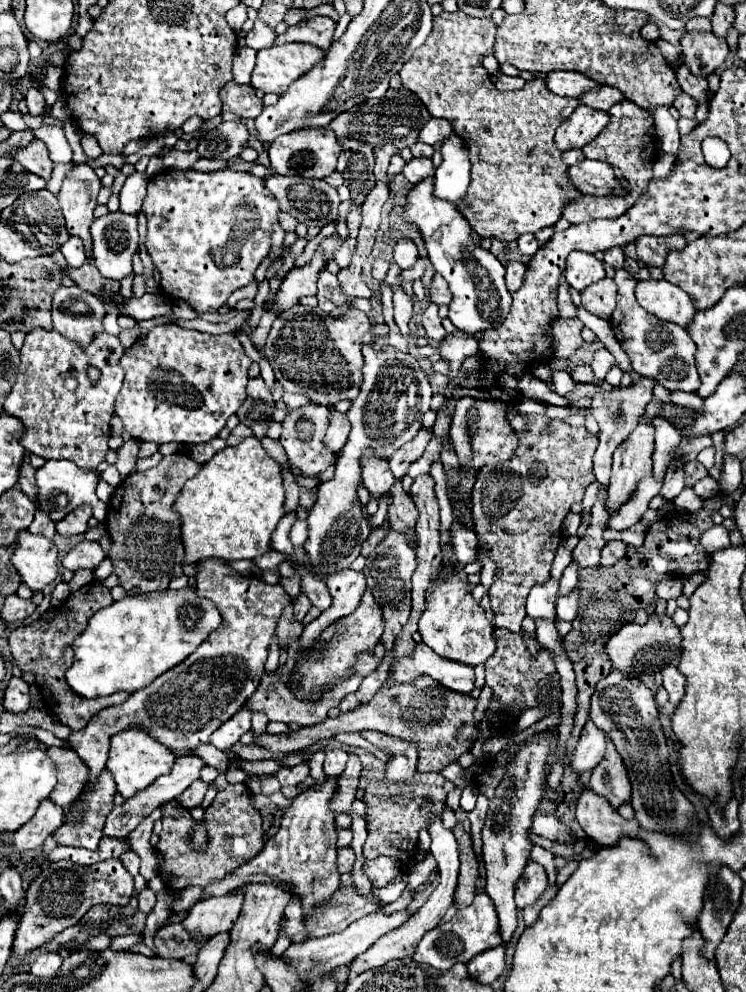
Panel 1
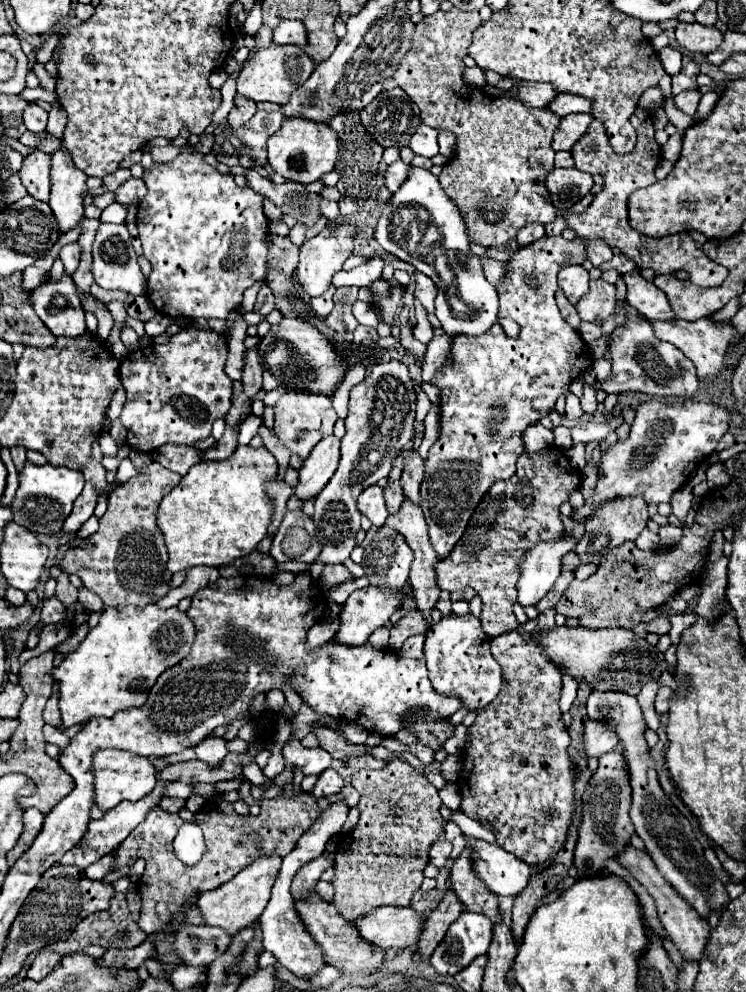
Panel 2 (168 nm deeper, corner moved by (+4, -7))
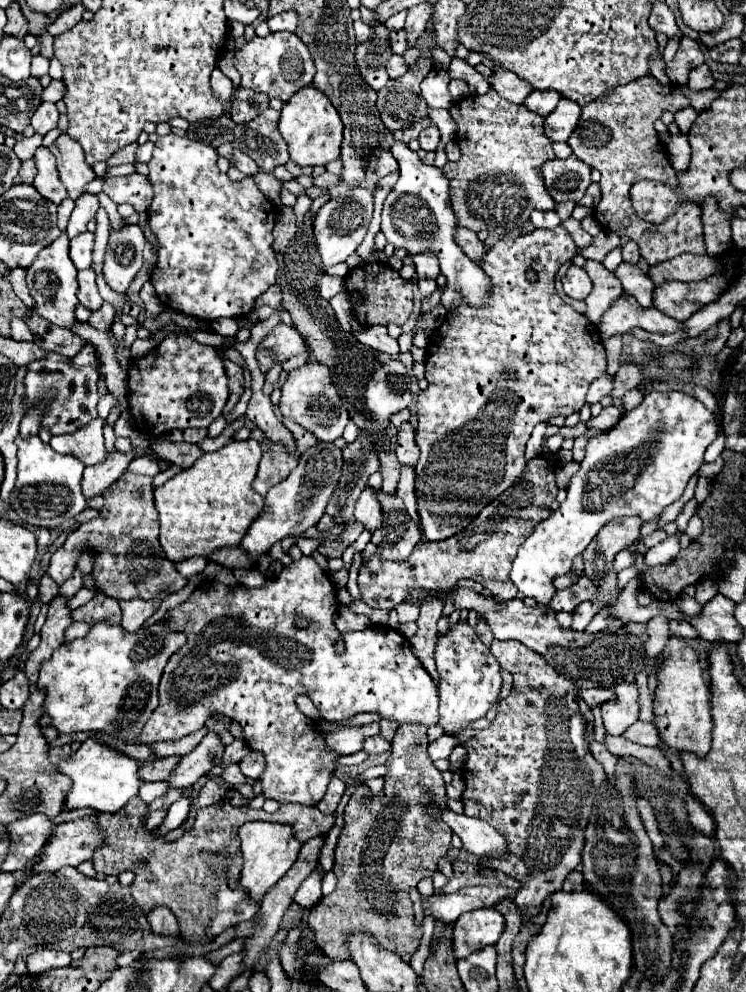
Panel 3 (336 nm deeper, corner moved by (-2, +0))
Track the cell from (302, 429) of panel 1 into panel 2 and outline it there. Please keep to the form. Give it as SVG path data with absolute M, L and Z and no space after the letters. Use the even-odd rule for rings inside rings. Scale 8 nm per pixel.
M288 391L280 397L280 401L274 407L274 433L280 439L280 443L296 457L304 461L308 453L312 451L312 445L316 445L326 435L332 435L334 423L338 419L336 411L330 405L330 399L326 395L306 393L306 391Z

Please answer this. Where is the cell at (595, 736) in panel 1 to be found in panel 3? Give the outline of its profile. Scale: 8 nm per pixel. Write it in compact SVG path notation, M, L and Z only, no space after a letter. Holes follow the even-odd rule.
M622 682L622 686L614 686L614 698L602 704L602 720L608 734L620 736L638 720L638 696L640 692L634 682Z

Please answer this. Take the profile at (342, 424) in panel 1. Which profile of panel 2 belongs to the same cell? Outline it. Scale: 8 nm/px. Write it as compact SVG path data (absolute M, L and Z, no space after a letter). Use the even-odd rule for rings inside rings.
M330 435L324 437L308 455L308 459L302 463L302 469L298 471L300 483L294 487L294 493L300 499L316 497L320 489L330 481L338 467L340 459L340 439Z

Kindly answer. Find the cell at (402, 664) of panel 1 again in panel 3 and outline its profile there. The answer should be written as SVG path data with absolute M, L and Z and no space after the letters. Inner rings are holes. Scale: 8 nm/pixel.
M302 556L300 560L286 564L282 574L276 580L268 580L264 588L240 590L217 580L203 581L202 586L198 586L186 602L166 612L168 630L184 632L188 640L178 652L174 652L174 656L170 656L164 668L160 680L160 704L146 722L138 742L152 744L158 740L180 740L190 732L200 730L206 718L210 718L214 712L222 712L242 726L248 748L266 756L266 770L260 774L262 794L280 804L290 802L316 806L326 794L330 774L336 770L336 760L340 754L334 754L330 748L326 748L326 740L320 738L318 724L298 710L294 702L296 694L310 694L324 720L348 720L360 712L378 712L382 718L396 720L398 724L436 724L436 684L412 654L408 642L400 642L400 632L386 628L384 624L372 624L360 632L340 634L332 622L334 604L334 586L312 556ZM302 616L310 618L312 622L308 628L298 630L294 628L294 620ZM340 638L344 642L342 654L338 654L334 648Z

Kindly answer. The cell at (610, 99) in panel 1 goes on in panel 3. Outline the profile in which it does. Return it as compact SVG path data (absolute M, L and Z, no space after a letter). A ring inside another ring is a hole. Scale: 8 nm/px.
M534 90L530 94L530 98L526 98L524 104L528 106L528 110L544 116L544 114L550 114L554 110L554 106L558 104L558 100L560 100L560 94L556 94L556 92L550 92L550 90L548 92Z

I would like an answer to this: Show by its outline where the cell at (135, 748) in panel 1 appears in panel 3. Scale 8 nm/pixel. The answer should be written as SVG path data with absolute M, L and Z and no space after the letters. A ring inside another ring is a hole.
M84 740L80 748L70 756L58 762L56 770L72 780L72 788L64 798L64 806L68 810L76 808L92 808L94 812L118 812L130 798L138 796L140 778L138 778L138 762L126 754L100 746L94 740Z

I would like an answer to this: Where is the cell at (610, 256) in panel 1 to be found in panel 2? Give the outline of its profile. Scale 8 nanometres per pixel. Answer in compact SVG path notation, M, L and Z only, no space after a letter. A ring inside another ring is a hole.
M596 239L588 245L586 251L588 251L588 259L594 263L594 267L602 267L602 263L606 263L614 257L610 245L604 241L596 241Z

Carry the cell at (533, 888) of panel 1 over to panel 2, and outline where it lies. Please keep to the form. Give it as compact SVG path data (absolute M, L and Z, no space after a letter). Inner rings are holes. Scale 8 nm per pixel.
M468 837L466 843L472 847L474 873L496 893L516 897L528 887L532 877L532 867L512 853L504 851L500 845L490 845Z

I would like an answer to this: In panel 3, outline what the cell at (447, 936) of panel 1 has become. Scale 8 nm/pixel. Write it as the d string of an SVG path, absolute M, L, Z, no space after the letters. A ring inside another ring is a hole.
M482 908L462 914L454 924L454 956L466 958L474 950L496 944L504 926L506 920L496 908Z

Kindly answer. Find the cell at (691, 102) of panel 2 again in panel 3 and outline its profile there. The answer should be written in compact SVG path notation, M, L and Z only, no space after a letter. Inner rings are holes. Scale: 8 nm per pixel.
M706 64L696 66L690 72L688 88L692 88L692 90L706 90L706 88L712 88L712 84L714 84L714 78L712 78L712 72L710 72L710 68Z

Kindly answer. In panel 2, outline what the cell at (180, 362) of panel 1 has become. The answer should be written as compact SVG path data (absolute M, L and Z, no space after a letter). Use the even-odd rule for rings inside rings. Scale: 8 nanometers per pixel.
M182 329L166 345L128 353L120 363L120 381L126 389L120 421L128 429L126 443L134 451L150 453L168 443L194 445L210 437L212 423L232 407L234 381L224 371L226 357L224 337L204 329Z

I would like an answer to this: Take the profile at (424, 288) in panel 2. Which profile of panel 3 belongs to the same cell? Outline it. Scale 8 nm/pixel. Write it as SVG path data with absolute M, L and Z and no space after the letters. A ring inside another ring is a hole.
M426 250L422 254L414 254L412 260L414 260L414 268L416 268L418 278L436 278L440 274L438 258L432 250Z

